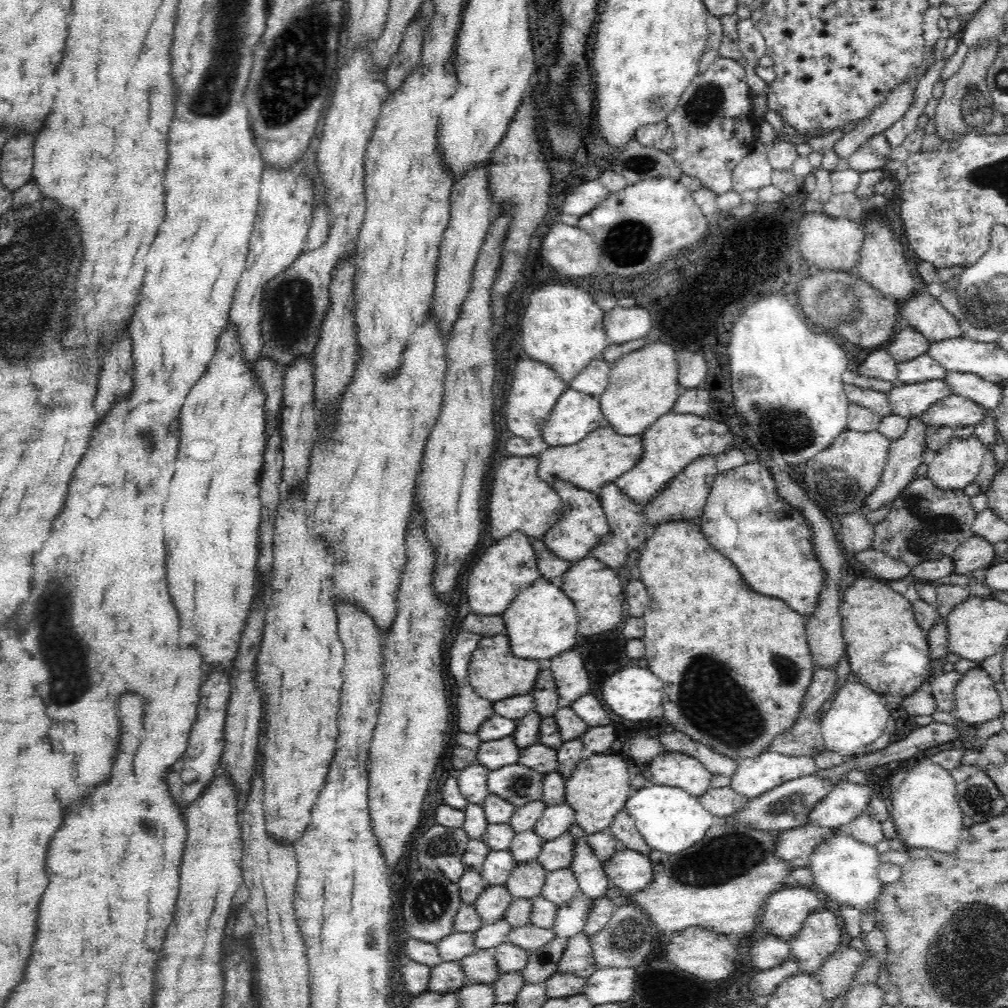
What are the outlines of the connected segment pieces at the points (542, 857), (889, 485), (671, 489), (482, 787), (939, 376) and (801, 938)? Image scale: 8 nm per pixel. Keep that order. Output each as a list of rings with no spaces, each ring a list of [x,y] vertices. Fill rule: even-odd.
[[[566,833],[555,840],[546,841],[537,861],[547,872],[570,868],[576,848],[576,838]]]
[[[909,417],[906,432],[900,437],[895,437],[894,440],[890,442],[889,455],[884,473],[882,474],[881,483],[878,484],[872,494],[865,500],[864,505],[868,510],[880,510],[882,506],[887,506],[887,504],[896,500],[902,490],[915,479],[916,469],[923,464],[922,454],[924,454],[924,450],[926,450],[927,447],[925,443],[925,432],[927,428],[928,424],[925,424],[922,417]]]
[[[706,455],[695,461],[681,475],[674,477],[662,492],[654,495],[649,504],[644,506],[649,524],[654,528],[668,521],[692,521],[700,518],[712,483],[719,474],[717,461],[712,456]]]
[[[480,763],[461,769],[457,778],[459,789],[469,804],[482,806],[484,799],[491,793],[487,787],[488,771]]]
[[[922,354],[908,362],[898,363],[899,384],[914,384],[930,380],[942,380],[946,376],[946,368],[943,368],[932,356]]]
[[[820,906],[807,916],[801,931],[789,944],[800,972],[817,976],[819,968],[834,952],[838,952],[842,931],[836,922],[837,915],[836,911]]]

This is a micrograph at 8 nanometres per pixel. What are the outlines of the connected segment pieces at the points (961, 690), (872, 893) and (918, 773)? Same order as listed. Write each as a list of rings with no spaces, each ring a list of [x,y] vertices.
[[[977,664],[974,668],[968,670],[963,674],[962,680],[957,684],[955,690],[955,708],[954,714],[958,718],[959,722],[966,723],[968,728],[973,728],[975,731],[976,726],[988,722],[998,716],[1002,716],[1002,704],[998,696],[998,690],[994,686],[994,680],[984,671],[981,664]]]
[[[838,830],[834,836],[818,844],[818,847],[820,848],[816,852],[812,852],[812,858],[806,867],[812,871],[814,883],[828,895],[828,900],[839,906],[854,906],[862,913],[873,906],[873,912],[876,913],[877,898],[884,887],[878,878],[878,865],[881,858],[877,850],[855,840],[842,830]]]
[[[932,760],[920,762],[910,772],[904,772],[900,786],[890,796],[890,818],[905,848],[922,848],[942,855],[952,855],[958,850],[964,814],[957,801],[956,781],[949,770]]]

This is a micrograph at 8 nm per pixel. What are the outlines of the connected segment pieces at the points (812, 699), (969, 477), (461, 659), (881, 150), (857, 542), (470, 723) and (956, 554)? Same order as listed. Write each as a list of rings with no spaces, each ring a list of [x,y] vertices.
[[[815,668],[813,679],[807,688],[804,704],[802,704],[801,716],[812,717],[814,712],[820,710],[822,704],[828,700],[830,694],[835,690],[838,675],[836,668]]]
[[[973,435],[953,436],[928,464],[927,478],[944,491],[957,491],[975,482],[982,468],[984,443]]]
[[[460,632],[458,638],[454,640],[454,644],[450,643],[447,646],[450,674],[458,685],[462,684],[467,678],[468,662],[470,662],[470,656],[474,652],[474,646],[476,646],[478,638],[480,636],[472,634],[472,632]]]
[[[882,133],[872,136],[860,148],[847,157],[845,167],[856,169],[858,172],[868,172],[877,168],[884,169],[886,162],[890,160],[892,147],[887,137]]]
[[[861,510],[842,516],[839,543],[848,552],[857,553],[871,548],[874,536],[874,525],[866,521]]]
[[[472,686],[459,687],[456,698],[458,726],[462,732],[476,732],[480,724],[494,714],[492,702],[478,696]]]
[[[972,535],[953,552],[954,574],[968,574],[979,568],[988,568],[995,556],[993,544],[985,537]]]

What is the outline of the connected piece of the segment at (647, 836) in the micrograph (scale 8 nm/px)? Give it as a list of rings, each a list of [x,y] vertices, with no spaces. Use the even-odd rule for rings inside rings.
[[[652,783],[646,788],[634,790],[626,801],[628,816],[635,821],[635,827],[651,850],[666,854],[682,852],[705,838],[710,827],[719,821],[704,806],[700,799],[682,788]]]

